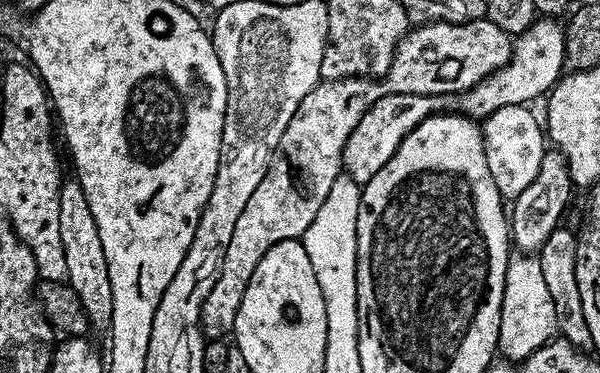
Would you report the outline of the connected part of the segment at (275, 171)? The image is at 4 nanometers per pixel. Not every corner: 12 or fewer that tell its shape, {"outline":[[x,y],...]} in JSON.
{"outline":[[485,17],[412,28],[385,77],[320,80],[293,113],[205,297],[232,334],[257,261],[302,240],[366,111],[459,94],[512,36]]}

